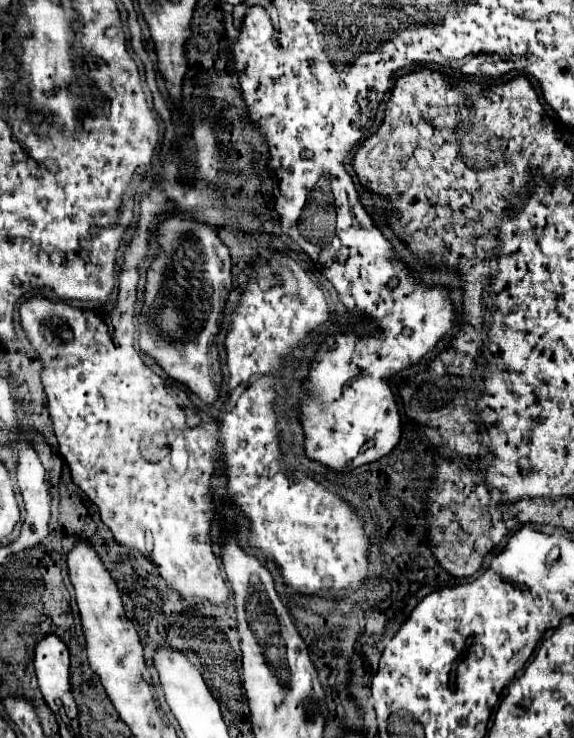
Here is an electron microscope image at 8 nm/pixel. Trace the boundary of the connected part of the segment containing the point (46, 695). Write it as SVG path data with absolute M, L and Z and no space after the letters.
M47 635L45 639L41 639L35 649L33 665L35 665L39 689L47 705L57 713L57 699L61 699L71 721L77 721L79 707L73 697L73 685L69 673L71 663L65 643L55 635Z

